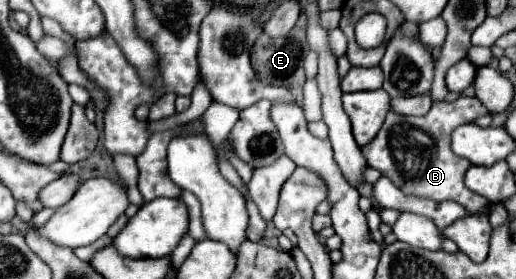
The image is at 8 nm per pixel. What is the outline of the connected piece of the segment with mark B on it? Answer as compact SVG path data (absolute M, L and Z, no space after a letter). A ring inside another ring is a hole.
M460 95L456 101L434 103L432 109L422 117L400 115L388 111L384 127L378 135L362 147L370 167L378 169L384 177L394 181L404 193L430 197L434 201L456 201L470 211L482 209L488 201L474 201L476 193L464 185L464 175L470 169L470 161L458 157L450 149L450 135L458 125L474 123L478 117L486 115L486 107L476 97Z

